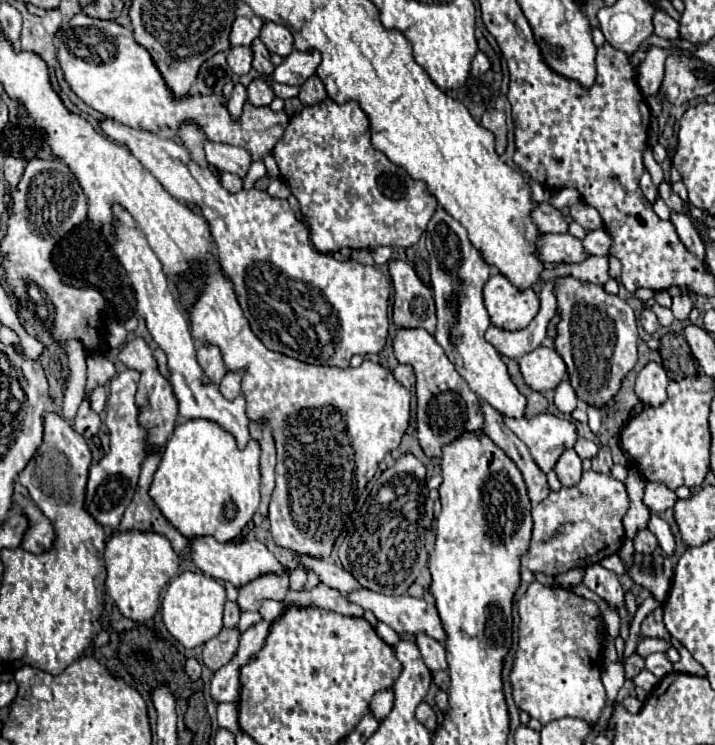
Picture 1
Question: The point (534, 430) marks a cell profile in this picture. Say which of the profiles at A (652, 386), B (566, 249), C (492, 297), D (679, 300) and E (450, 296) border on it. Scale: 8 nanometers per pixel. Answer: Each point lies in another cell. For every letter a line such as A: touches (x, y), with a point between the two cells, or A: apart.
A: apart
B: apart
C: apart
D: apart
E: touches (512, 416)

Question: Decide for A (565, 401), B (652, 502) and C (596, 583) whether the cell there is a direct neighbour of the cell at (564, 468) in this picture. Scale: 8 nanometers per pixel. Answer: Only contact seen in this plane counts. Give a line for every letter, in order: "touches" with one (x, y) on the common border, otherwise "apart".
A: apart
B: apart
C: apart

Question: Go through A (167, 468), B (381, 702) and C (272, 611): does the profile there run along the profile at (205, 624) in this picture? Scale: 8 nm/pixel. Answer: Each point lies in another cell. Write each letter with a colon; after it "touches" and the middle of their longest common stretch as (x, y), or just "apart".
A: apart
B: apart
C: apart

